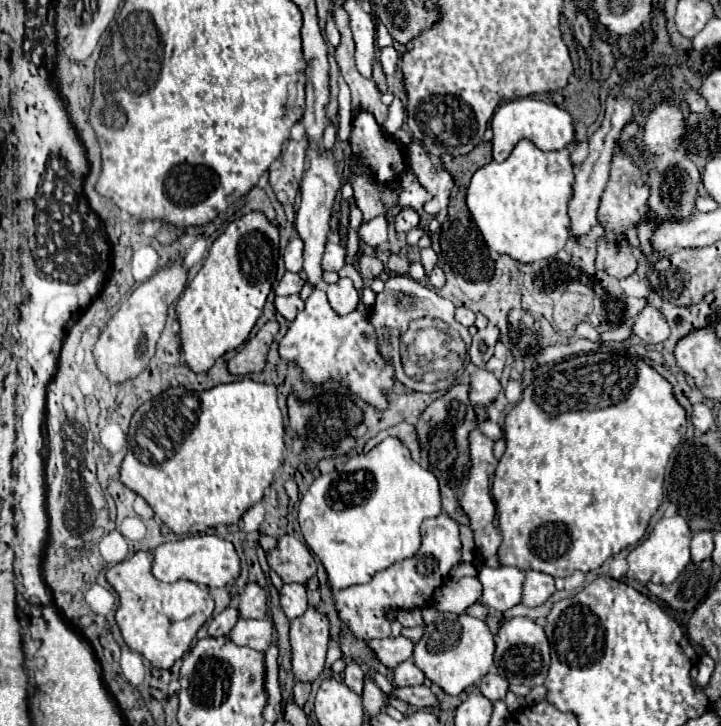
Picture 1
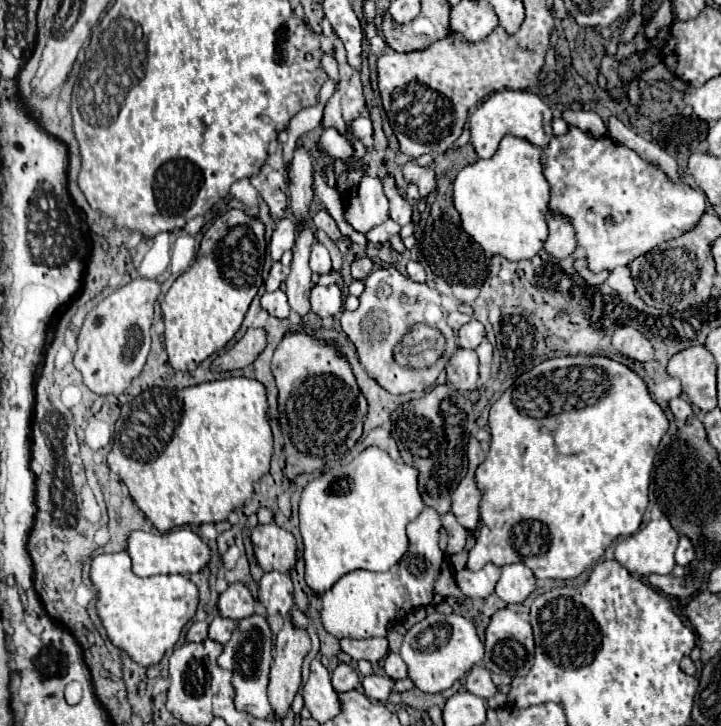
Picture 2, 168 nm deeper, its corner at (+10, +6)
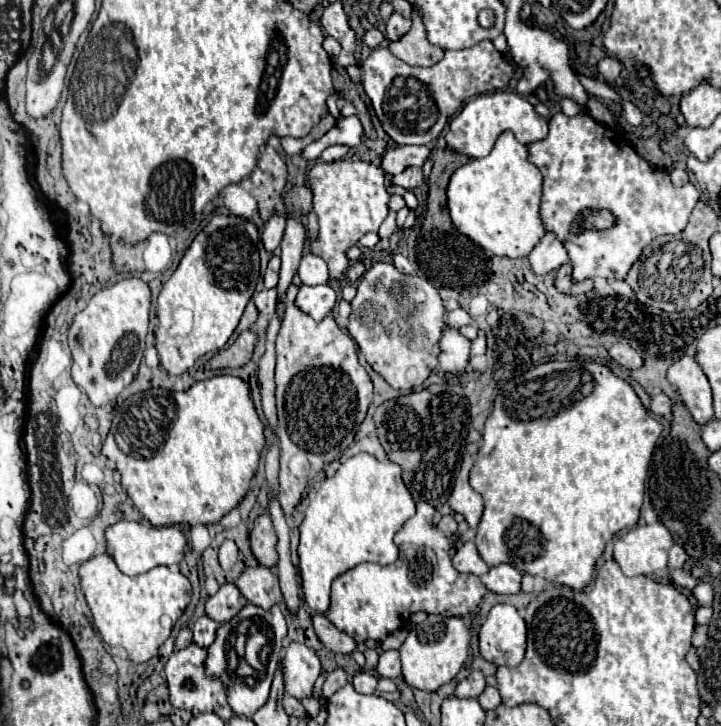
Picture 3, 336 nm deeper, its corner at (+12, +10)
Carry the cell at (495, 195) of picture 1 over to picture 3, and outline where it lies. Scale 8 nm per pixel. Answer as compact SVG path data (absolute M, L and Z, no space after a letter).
M512 132L500 134L486 158L460 166L448 184L448 212L460 234L472 238L486 252L508 258L524 258L546 234L540 222L542 176L528 162L528 148Z

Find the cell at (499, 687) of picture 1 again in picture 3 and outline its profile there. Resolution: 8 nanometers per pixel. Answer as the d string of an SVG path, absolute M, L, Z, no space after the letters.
M474 670L474 672L470 672L468 678L464 678L462 682L458 682L454 696L456 698L478 698L484 692L484 688L486 688L484 674L478 672L478 670Z

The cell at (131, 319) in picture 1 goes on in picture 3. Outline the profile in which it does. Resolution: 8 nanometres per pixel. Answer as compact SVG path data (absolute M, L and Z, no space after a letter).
M140 278L120 280L92 296L88 306L74 316L68 330L68 346L72 352L72 378L86 390L94 406L114 402L120 392L134 380L148 330L150 288Z

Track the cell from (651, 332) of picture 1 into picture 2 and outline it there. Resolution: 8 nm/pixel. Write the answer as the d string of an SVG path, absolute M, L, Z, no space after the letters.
M634 326L618 328L612 336L612 344L620 354L630 356L638 362L648 362L654 358L650 340L646 340L646 336L642 336L642 332L638 332Z

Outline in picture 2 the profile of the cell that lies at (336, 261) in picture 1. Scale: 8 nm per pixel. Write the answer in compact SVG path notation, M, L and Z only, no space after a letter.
M316 242L316 244L312 246L310 268L312 268L312 272L316 272L316 274L328 274L328 272L332 270L332 266L330 266L330 254L328 254L326 246L320 244L320 242Z

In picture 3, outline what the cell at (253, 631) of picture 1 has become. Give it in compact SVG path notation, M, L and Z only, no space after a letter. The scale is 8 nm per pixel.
M202 616L202 618L198 618L198 620L192 624L192 640L194 640L198 646L208 648L208 646L214 642L214 638L216 638L216 630L218 630L218 628L220 628L218 622L210 620L208 616Z

